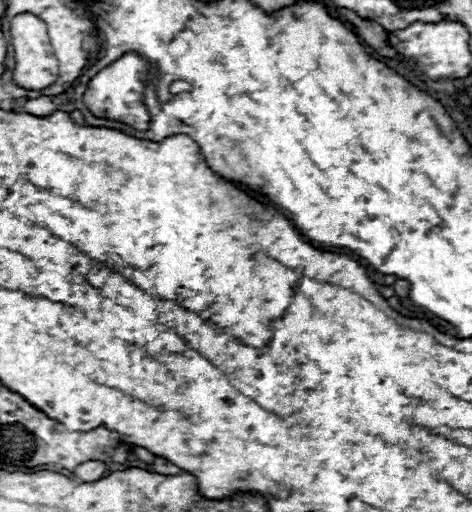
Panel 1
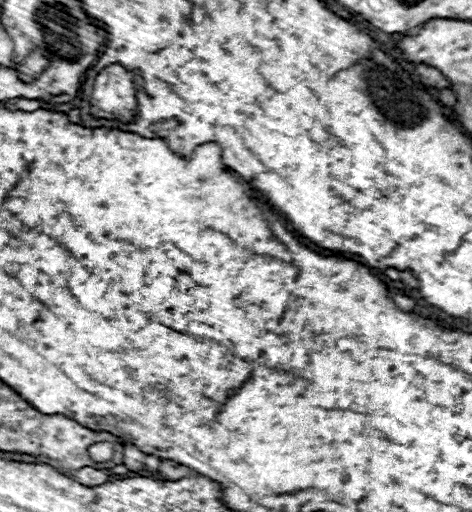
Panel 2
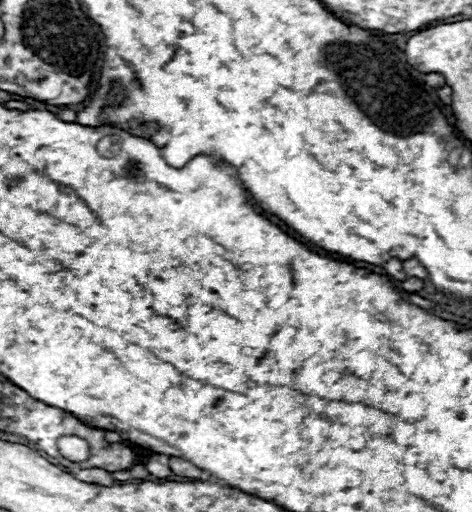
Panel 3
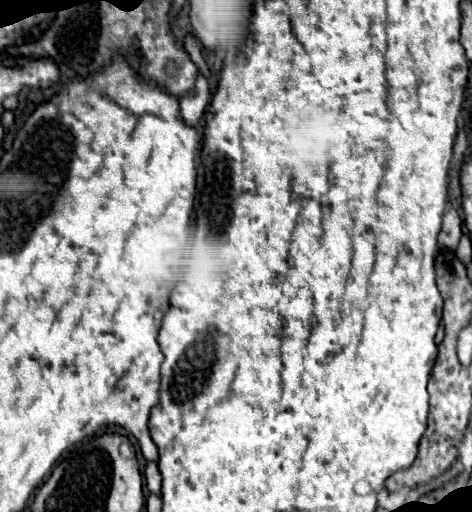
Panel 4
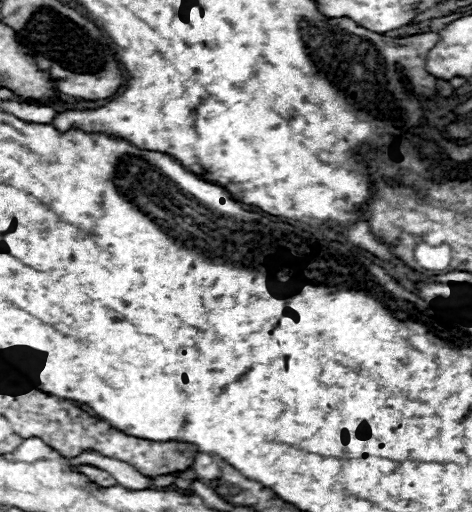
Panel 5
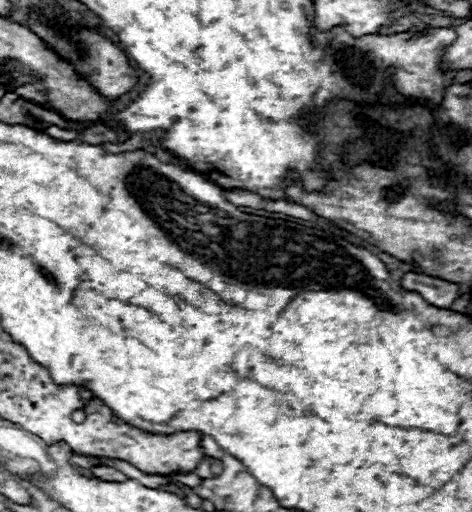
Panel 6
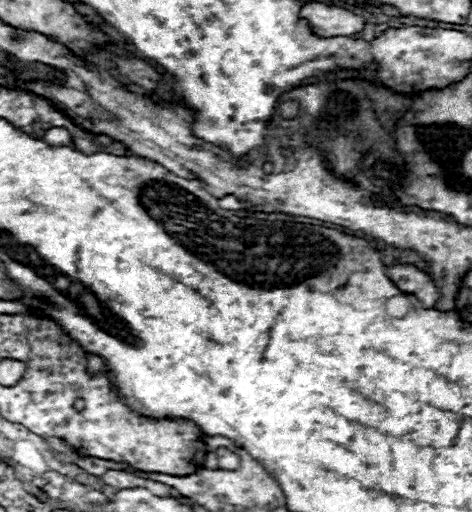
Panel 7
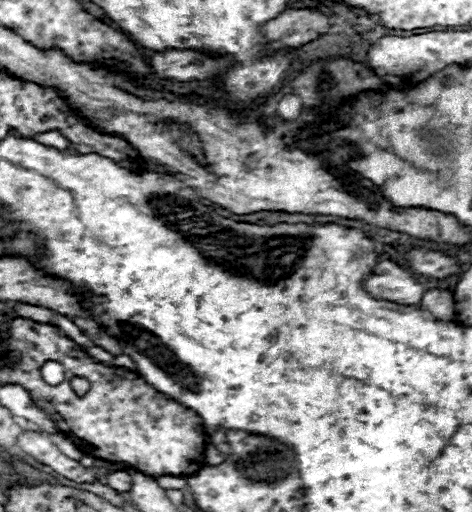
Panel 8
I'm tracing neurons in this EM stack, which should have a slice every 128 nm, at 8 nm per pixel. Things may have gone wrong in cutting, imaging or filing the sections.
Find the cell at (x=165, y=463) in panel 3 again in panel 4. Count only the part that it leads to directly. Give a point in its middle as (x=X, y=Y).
(x=464, y=250)

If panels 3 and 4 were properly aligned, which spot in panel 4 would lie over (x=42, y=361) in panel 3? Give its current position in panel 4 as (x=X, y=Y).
(x=395, y=409)

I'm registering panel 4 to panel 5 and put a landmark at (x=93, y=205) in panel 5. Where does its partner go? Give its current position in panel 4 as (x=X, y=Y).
(x=231, y=408)

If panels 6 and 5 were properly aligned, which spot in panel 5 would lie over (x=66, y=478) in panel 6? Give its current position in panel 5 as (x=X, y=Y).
(x=66, y=478)

